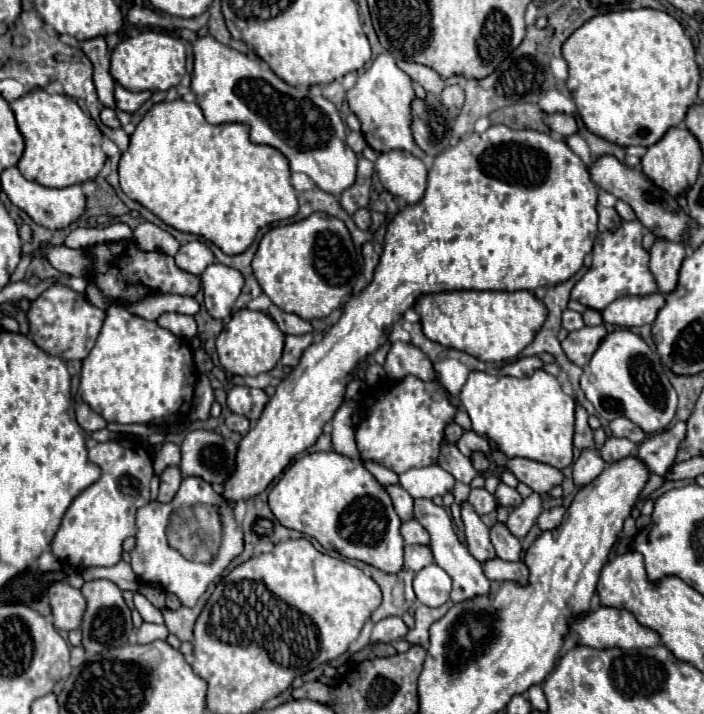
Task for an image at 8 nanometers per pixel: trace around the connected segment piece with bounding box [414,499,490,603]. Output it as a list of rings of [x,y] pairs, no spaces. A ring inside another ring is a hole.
[[[414,499],[414,517],[416,521],[430,533],[430,547],[434,553],[434,561],[436,565],[440,565],[450,577],[452,577],[452,593],[450,599],[454,603],[460,603],[464,599],[472,599],[476,595],[484,595],[490,587],[490,581],[486,579],[480,561],[476,561],[470,551],[466,549],[466,545],[462,545],[454,533],[452,527],[452,517],[448,515],[448,511],[440,505],[434,505],[432,499]]]

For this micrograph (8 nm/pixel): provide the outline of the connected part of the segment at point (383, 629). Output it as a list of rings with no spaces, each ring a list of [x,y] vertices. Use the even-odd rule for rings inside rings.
[[[386,617],[374,623],[370,633],[370,643],[394,643],[408,633],[408,627],[400,617]]]

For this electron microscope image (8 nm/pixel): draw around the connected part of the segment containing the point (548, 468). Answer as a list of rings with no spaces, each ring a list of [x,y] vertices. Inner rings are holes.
[[[492,453],[492,459],[496,465],[504,465],[508,467],[518,481],[526,483],[528,487],[532,487],[532,491],[536,493],[548,493],[552,487],[562,485],[564,481],[564,473],[552,465],[546,463],[538,463],[532,459],[506,459],[500,453]]]

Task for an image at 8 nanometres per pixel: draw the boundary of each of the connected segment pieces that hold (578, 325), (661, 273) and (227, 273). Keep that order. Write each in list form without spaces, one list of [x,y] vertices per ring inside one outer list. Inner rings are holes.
[[[566,309],[562,313],[562,327],[568,329],[568,331],[576,331],[576,329],[582,329],[584,327],[584,321],[582,321],[582,315],[572,311],[572,309]]]
[[[656,239],[650,249],[650,271],[656,277],[660,293],[670,293],[676,289],[678,271],[686,257],[686,245],[666,239]]]
[[[222,263],[210,265],[202,273],[204,305],[214,319],[226,319],[244,287],[244,277],[240,271],[226,267]]]

